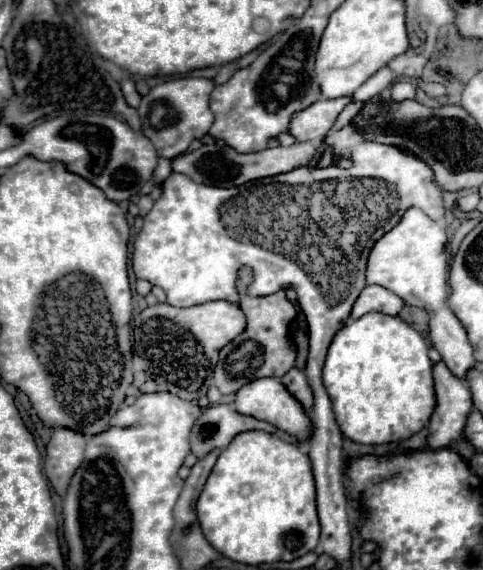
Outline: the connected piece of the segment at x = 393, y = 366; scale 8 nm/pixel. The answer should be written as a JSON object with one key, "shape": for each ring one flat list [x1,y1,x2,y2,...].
{"shape":[[366,313,356,321,348,321,334,333,322,369,322,381,332,399,332,409,342,435,364,445,392,443,412,437,428,423,436,407,432,361,428,357,428,345,424,337,400,317,384,313]]}

